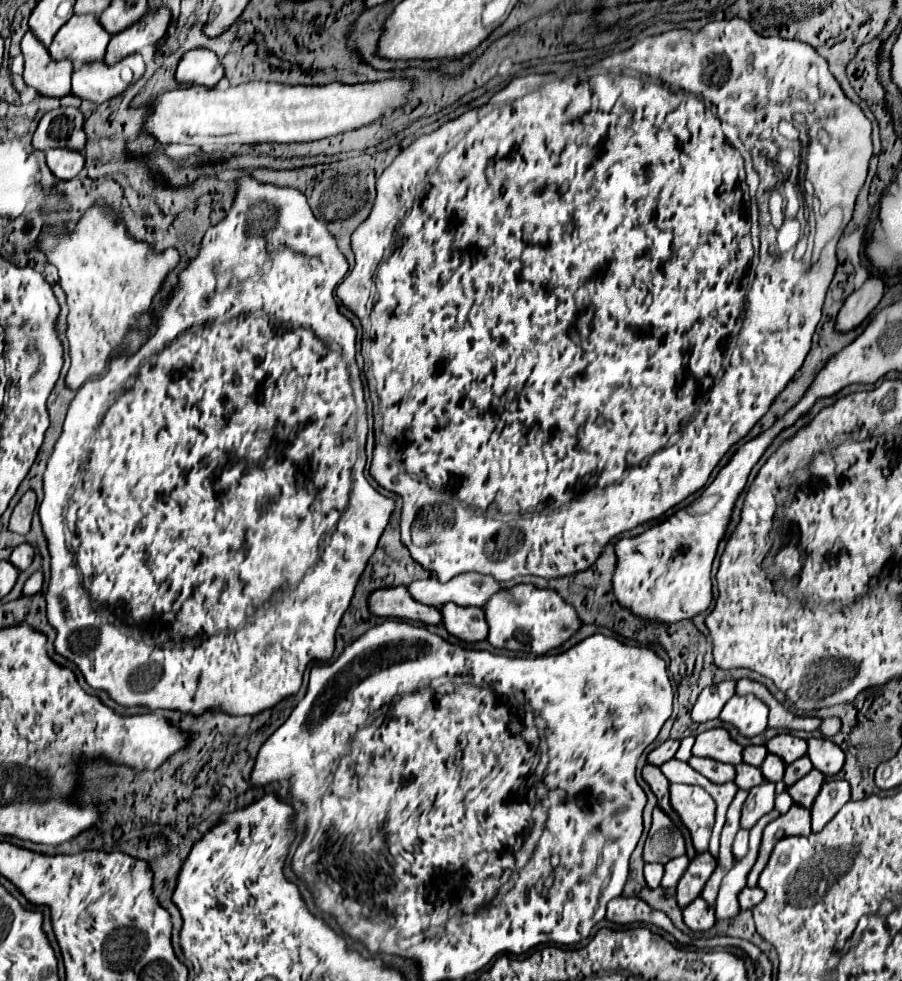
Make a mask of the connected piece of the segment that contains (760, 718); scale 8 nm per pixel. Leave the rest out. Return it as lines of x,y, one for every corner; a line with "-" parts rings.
732,696
732,702
724,706
724,722
738,728
742,736
756,736
764,732
768,720
768,706
756,696

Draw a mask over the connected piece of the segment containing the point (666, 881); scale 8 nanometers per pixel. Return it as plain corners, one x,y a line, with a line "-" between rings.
680,856
680,858
674,858
672,862
668,862
664,866
664,878
662,878
662,888
672,888
678,884
678,880
682,878
682,874
686,872
690,860
688,856

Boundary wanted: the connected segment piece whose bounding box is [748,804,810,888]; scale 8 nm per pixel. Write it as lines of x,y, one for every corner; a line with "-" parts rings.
792,804
792,808
786,814
778,816
774,822
770,822
764,828
758,860
748,874
748,886
754,888
758,884
758,876
764,870
764,866
770,858
770,852
778,840
782,840
786,836
808,836
808,834
810,834
810,810
806,810
798,804

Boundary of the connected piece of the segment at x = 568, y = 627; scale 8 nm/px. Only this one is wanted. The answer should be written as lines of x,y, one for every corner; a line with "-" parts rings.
520,584
494,594
488,606
484,606
484,612
490,626
488,642
494,648
534,656
544,656
550,650
560,648
582,626
576,610
572,610
572,606
568,606
568,602
564,602
554,590
538,590
530,584

